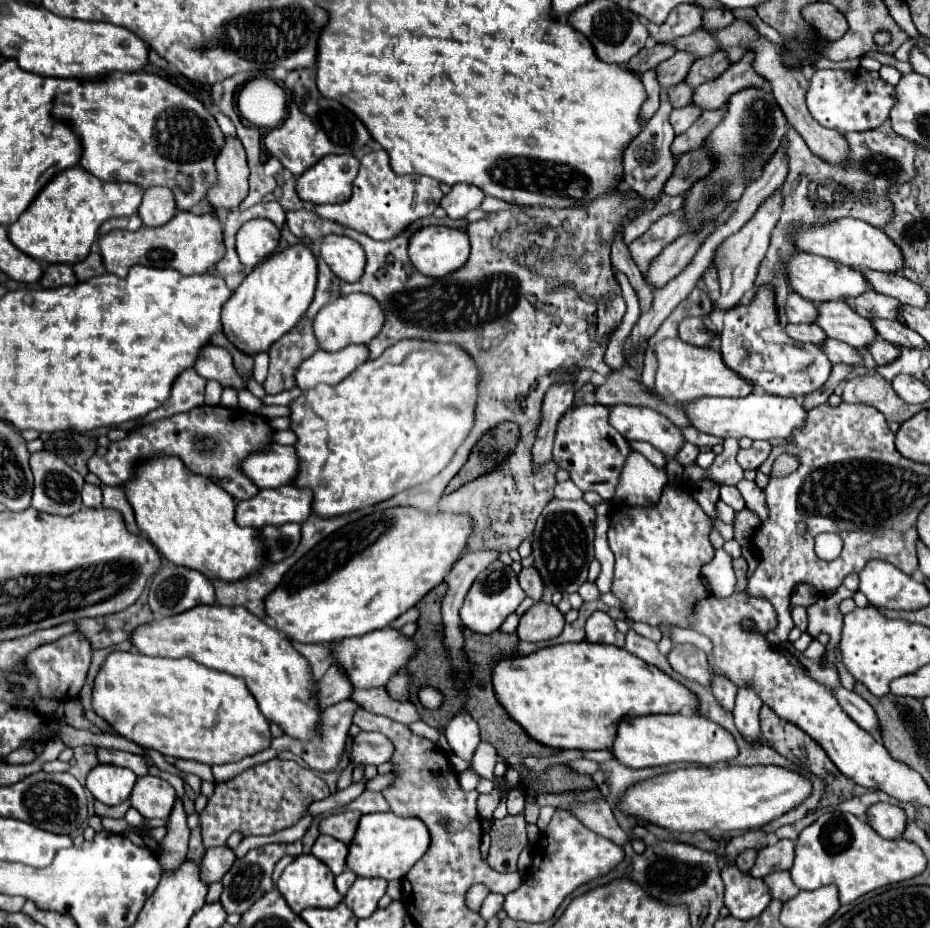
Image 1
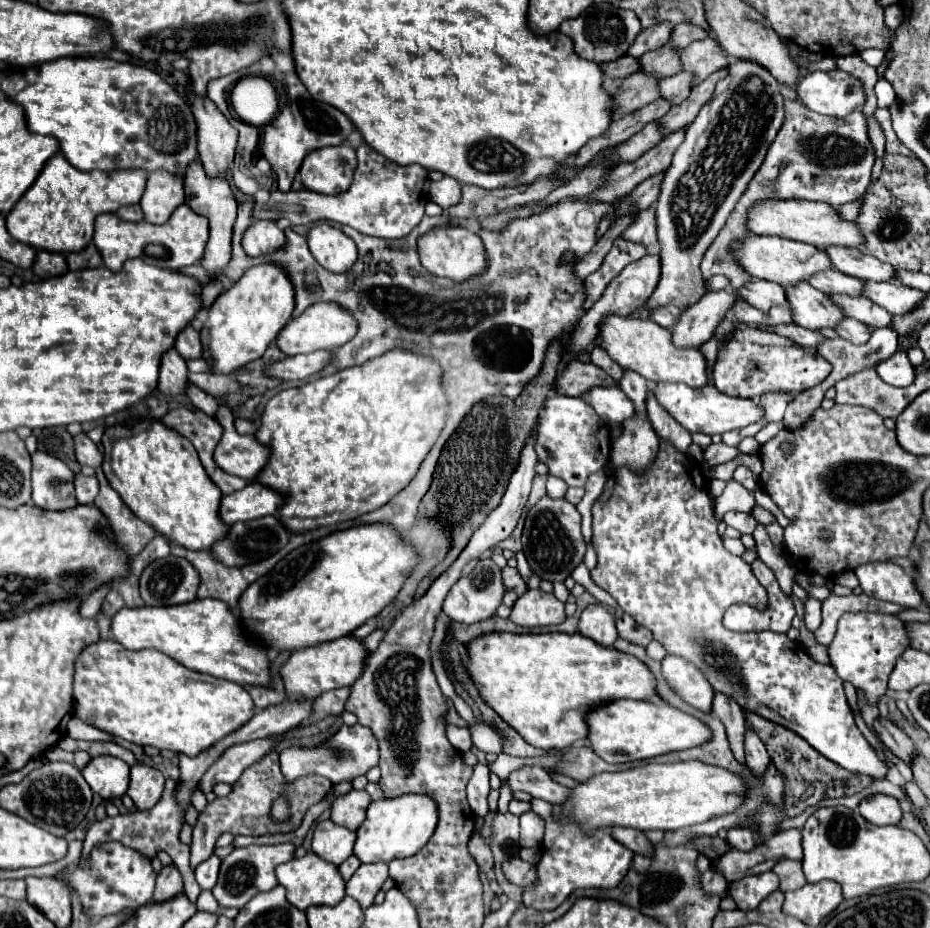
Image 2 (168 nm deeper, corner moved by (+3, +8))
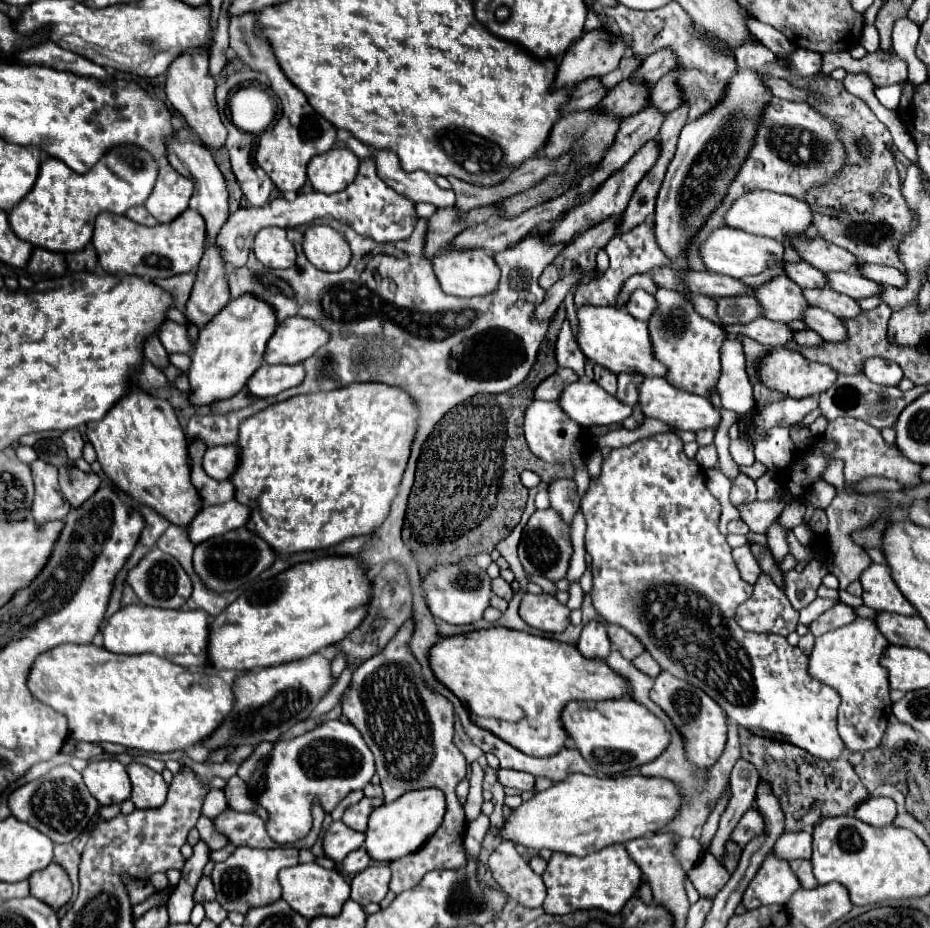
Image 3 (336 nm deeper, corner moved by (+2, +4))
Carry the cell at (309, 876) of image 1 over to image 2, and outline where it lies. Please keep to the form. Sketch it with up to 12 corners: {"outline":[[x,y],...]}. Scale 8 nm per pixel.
{"outline":[[312,851],[276,869],[286,899],[302,911],[336,905],[346,883]]}

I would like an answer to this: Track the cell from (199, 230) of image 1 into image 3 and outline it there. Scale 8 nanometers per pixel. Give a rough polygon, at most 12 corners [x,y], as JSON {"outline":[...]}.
{"outline":[[187,209],[139,225],[99,213],[93,247],[107,273],[153,281],[189,273],[205,221]]}

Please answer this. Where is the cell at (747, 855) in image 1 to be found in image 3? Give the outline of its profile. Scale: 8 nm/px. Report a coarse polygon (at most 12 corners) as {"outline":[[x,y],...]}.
{"outline":[[745,811],[731,839],[745,847],[765,831],[763,815]]}

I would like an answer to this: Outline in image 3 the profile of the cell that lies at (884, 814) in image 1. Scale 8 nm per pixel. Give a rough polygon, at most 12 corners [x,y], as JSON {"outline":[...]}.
{"outline":[[869,797],[855,811],[875,827],[893,823],[897,805],[889,797]]}

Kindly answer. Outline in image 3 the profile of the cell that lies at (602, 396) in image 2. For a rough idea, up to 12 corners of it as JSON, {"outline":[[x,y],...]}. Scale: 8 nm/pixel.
{"outline":[[595,381],[561,391],[559,407],[581,427],[615,425],[633,409]]}

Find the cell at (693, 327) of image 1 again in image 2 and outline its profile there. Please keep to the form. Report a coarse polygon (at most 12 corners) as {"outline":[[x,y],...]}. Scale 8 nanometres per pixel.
{"outline":[[660,307],[652,311],[652,321],[670,329],[678,321],[682,309]]}

